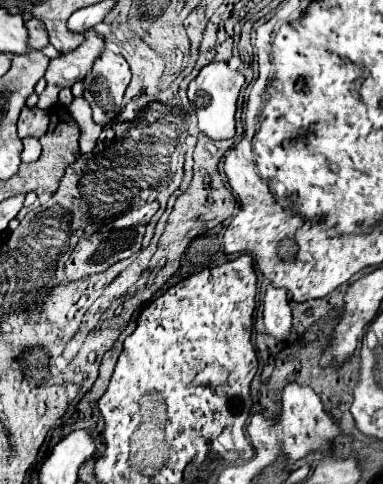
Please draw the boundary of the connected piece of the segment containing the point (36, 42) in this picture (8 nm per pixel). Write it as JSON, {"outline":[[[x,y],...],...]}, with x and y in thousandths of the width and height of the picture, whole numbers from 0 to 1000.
{"outline":[[[81,39],[65,48],[70,64],[76,64],[76,97],[81,101],[112,101],[123,89],[128,89],[128,72],[123,72],[123,60],[107,43],[97,39]]]}

